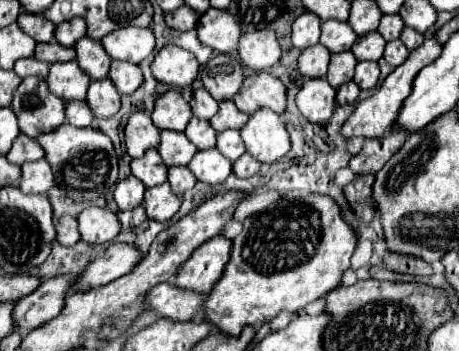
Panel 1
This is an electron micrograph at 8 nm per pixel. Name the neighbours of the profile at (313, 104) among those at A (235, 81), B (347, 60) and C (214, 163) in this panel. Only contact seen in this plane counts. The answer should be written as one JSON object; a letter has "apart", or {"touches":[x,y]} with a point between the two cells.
{"A":"apart","B":{"touches":[330,84]},"C":"apart"}

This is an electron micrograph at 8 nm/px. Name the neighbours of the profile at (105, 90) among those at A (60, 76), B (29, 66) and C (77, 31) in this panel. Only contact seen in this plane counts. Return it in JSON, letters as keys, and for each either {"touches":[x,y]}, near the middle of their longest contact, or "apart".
{"A":{"touches":[87,89]},"B":"apart","C":"apart"}

